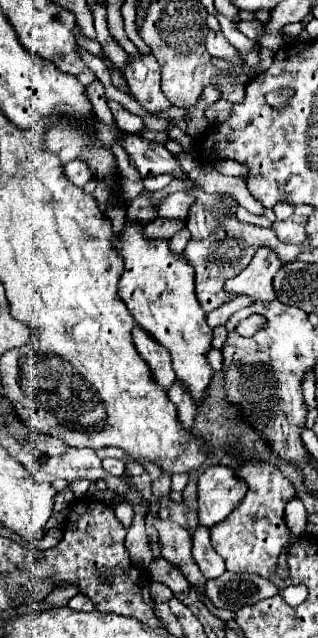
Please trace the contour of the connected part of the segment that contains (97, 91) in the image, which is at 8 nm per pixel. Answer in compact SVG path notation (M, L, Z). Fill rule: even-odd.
M93 81L93 83L87 87L87 95L89 95L89 101L91 101L93 111L97 113L97 117L99 117L103 123L107 123L107 125L115 125L113 115L111 115L109 107L107 107L107 97L105 97L103 85L101 85L99 81Z

